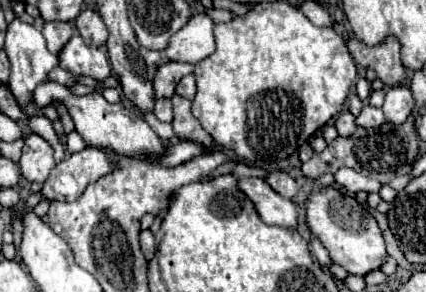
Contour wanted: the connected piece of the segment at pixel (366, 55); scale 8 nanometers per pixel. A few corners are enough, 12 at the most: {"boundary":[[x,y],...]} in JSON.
{"boundary":[[351,39],[349,51],[359,65],[375,69],[389,87],[405,77],[399,43],[367,47]]}

